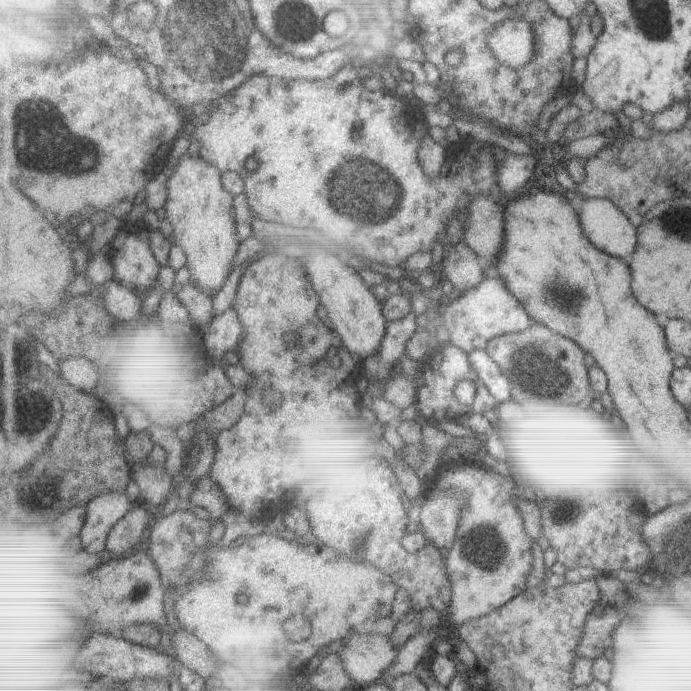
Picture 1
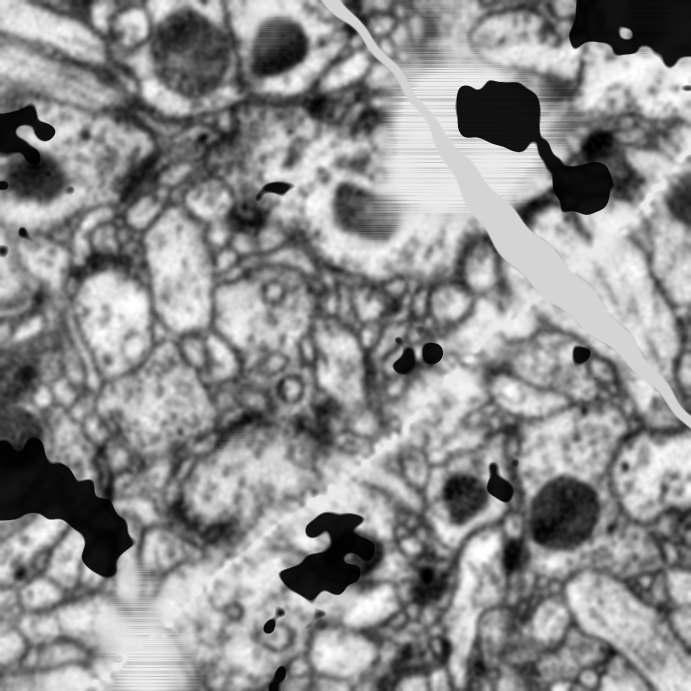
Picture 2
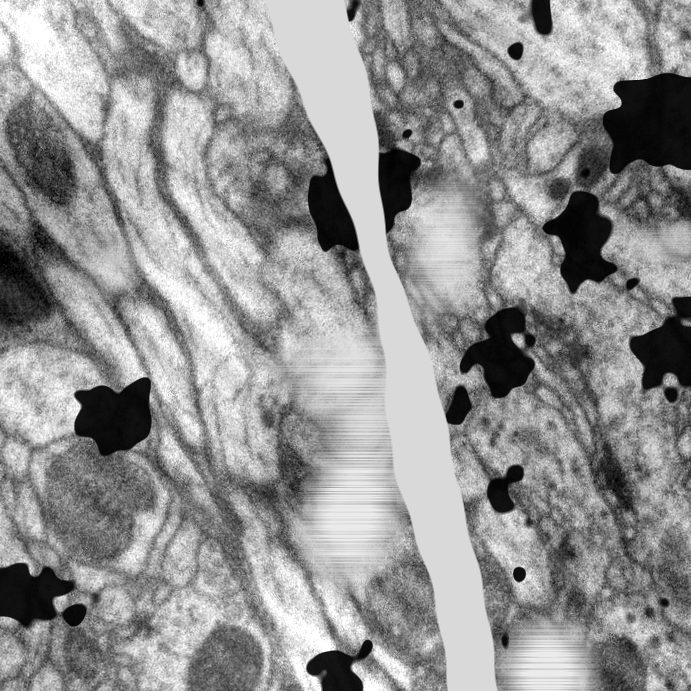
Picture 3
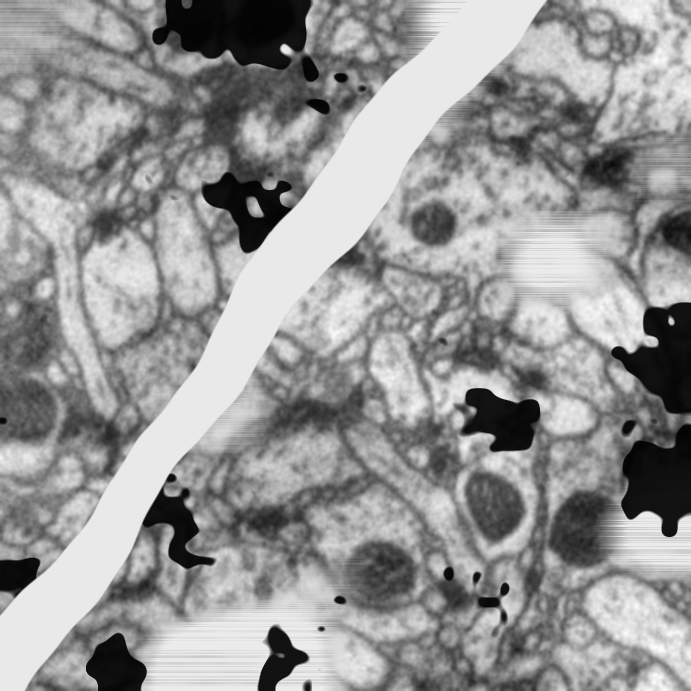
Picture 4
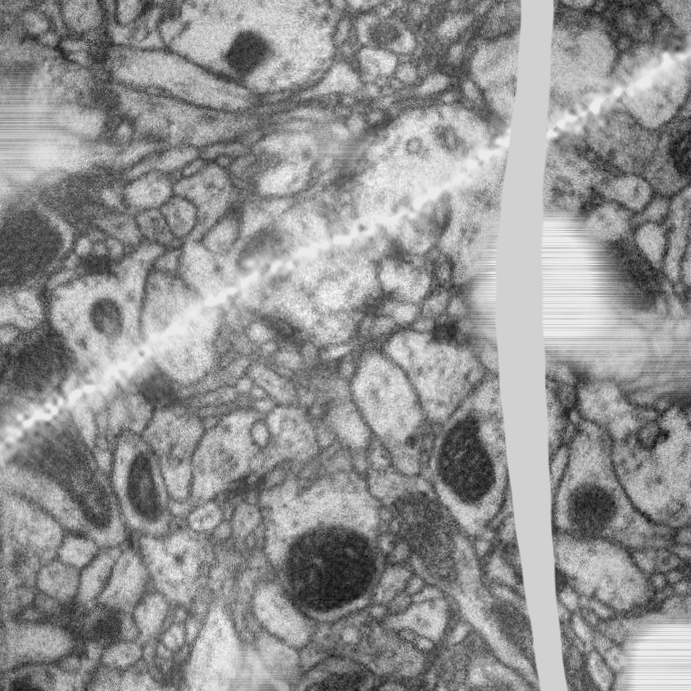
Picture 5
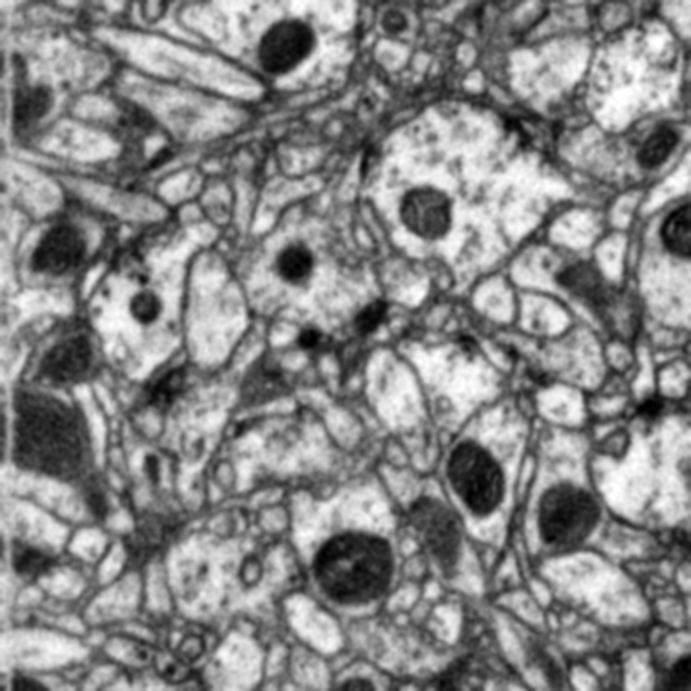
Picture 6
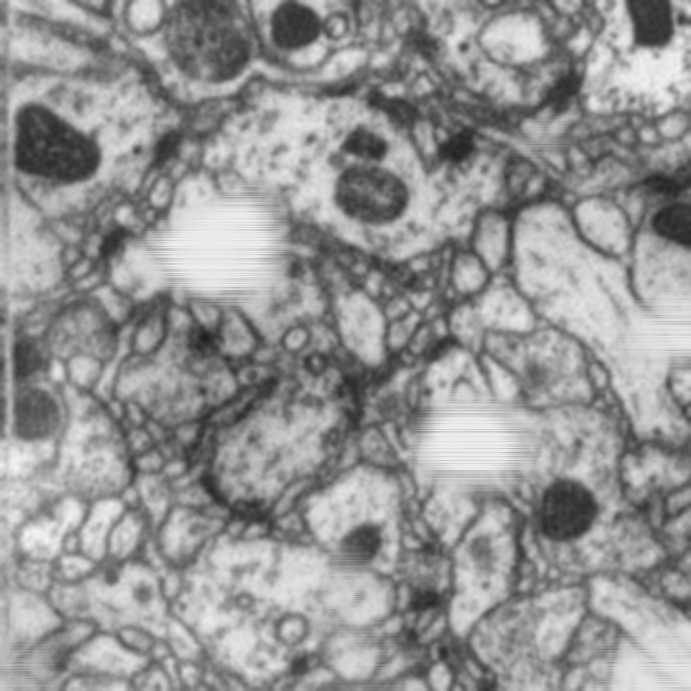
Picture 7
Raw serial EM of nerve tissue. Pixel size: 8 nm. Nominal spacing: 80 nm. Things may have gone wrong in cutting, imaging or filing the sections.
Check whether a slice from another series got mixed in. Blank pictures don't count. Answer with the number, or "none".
3

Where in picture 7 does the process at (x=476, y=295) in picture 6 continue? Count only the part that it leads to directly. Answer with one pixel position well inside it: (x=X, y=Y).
(x=470, y=276)

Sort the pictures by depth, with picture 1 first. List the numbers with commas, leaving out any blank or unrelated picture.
1, 7, 2, 4, 6, 5

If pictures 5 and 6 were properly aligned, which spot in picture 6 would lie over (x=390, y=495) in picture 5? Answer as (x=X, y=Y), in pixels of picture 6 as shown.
(x=407, y=500)

